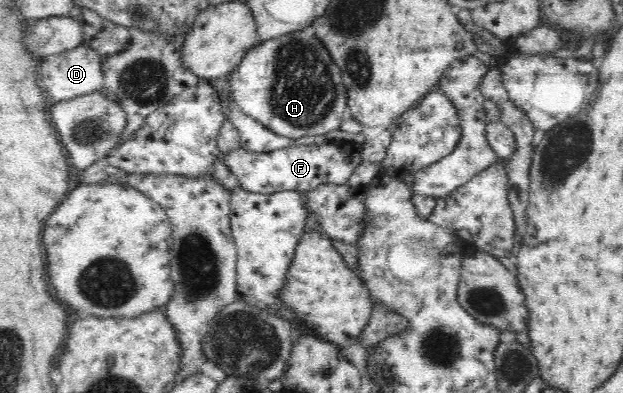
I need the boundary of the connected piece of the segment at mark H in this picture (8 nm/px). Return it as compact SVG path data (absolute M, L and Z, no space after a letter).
M311 29L258 42L227 80L234 107L286 138L328 134L340 128L347 116L347 89L340 68Z

